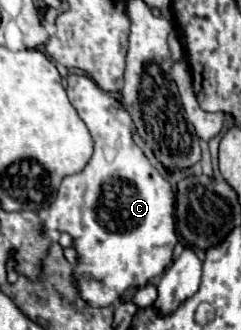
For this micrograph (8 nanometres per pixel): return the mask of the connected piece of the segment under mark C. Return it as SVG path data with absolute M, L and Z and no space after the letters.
M69 75L69 77L67 77L67 95L69 95L71 105L77 109L79 117L85 121L85 125L87 125L93 141L95 141L95 151L93 151L93 157L89 159L87 167L85 167L81 173L69 175L69 177L65 177L65 179L61 181L57 199L51 203L51 207L39 211L39 217L41 217L41 221L43 221L45 231L57 229L57 231L65 231L65 233L69 233L69 235L73 237L73 245L75 245L75 249L77 249L77 253L79 253L79 265L75 267L75 277L77 277L77 289L79 289L81 297L85 297L85 301L89 301L89 305L93 305L93 307L115 305L115 303L119 303L121 297L127 295L133 287L143 287L143 285L147 285L153 277L161 275L161 273L171 265L171 261L173 261L173 249L175 249L175 245L177 245L177 241L179 241L179 233L177 233L177 225L175 225L175 189L173 189L173 185L171 185L169 175L165 173L165 169L163 169L163 167L155 167L155 165L147 159L147 155L143 153L143 149L135 143L135 139L133 139L133 135L135 135L135 125L133 125L133 119L131 119L129 111L125 109L125 105L123 105L121 101L117 101L113 95L109 95L107 91L103 91L103 89L101 89L91 77L87 77L87 75Z

